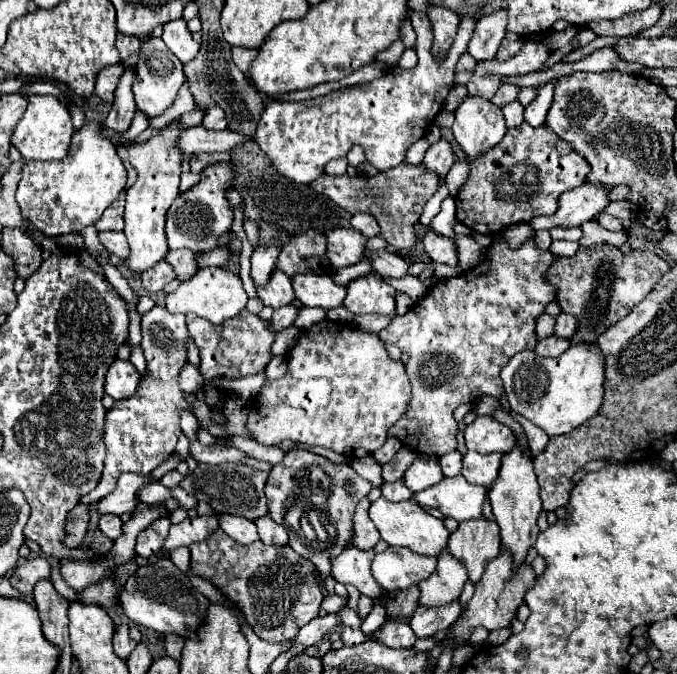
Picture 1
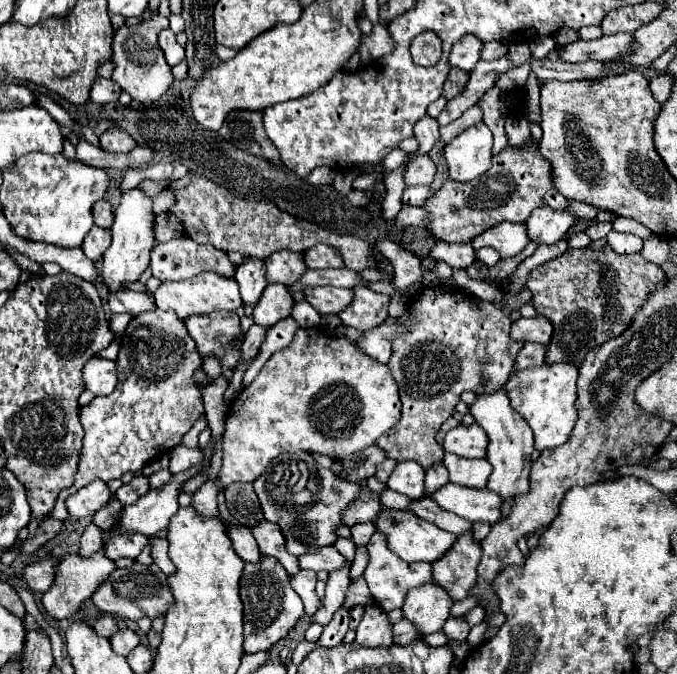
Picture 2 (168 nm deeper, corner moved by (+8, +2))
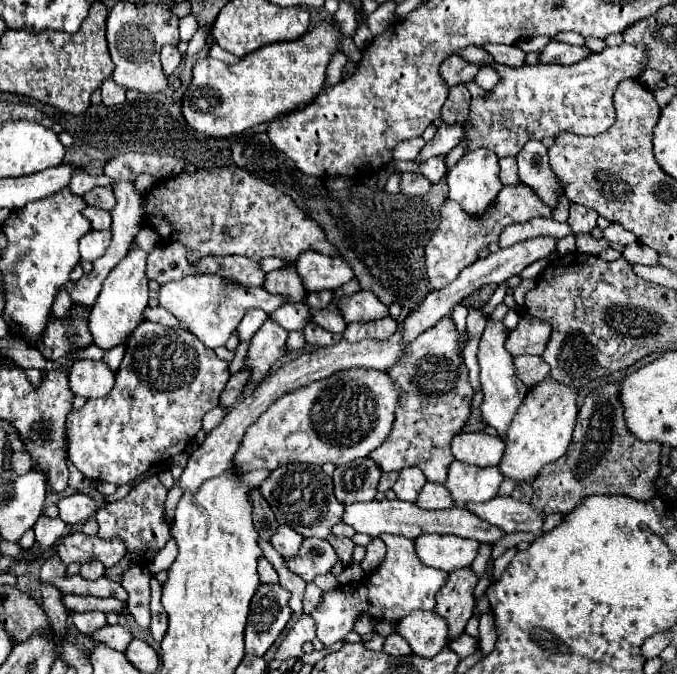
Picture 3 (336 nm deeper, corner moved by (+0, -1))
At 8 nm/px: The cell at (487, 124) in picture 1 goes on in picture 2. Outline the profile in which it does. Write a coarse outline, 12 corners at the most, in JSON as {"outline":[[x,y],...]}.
{"outline":[[485,123],[445,145],[449,177],[471,181],[491,167]]}

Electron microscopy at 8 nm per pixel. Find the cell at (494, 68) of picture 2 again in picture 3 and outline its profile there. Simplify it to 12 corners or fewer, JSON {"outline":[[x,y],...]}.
{"outline":[[441,124],[415,162],[447,156],[461,142],[463,130]]}

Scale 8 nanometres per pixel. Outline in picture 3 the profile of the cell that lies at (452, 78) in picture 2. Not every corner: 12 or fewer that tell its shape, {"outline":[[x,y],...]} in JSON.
{"outline":[[463,84],[449,90],[443,124],[463,124],[471,94]]}

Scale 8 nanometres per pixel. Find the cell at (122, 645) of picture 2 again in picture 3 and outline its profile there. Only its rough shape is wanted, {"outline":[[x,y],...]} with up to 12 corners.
{"outline":[[119,624],[99,628],[91,640],[123,650],[133,636]]}

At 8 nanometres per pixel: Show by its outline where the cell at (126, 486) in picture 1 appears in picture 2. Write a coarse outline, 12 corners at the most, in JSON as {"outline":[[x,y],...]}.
{"outline":[[93,481],[65,505],[73,517],[91,517],[111,499],[105,481]]}

